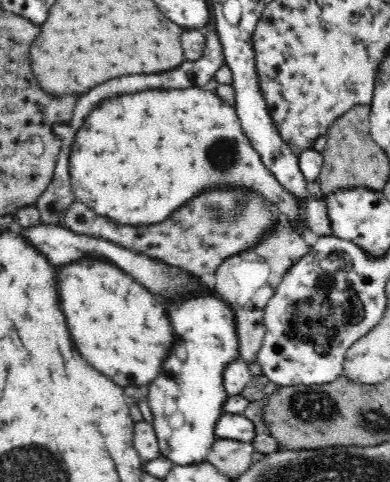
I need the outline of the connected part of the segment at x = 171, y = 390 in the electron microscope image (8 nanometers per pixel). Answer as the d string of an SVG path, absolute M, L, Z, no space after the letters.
M199 286L197 290L191 290L185 298L179 300L163 298L163 300L175 340L171 342L171 351L161 362L159 374L145 385L147 387L145 395L160 454L166 456L175 465L185 466L205 461L207 452L217 439L215 425L225 412L223 405L229 398L224 387L223 373L233 361L240 359L239 339L236 333L235 313L215 290Z

